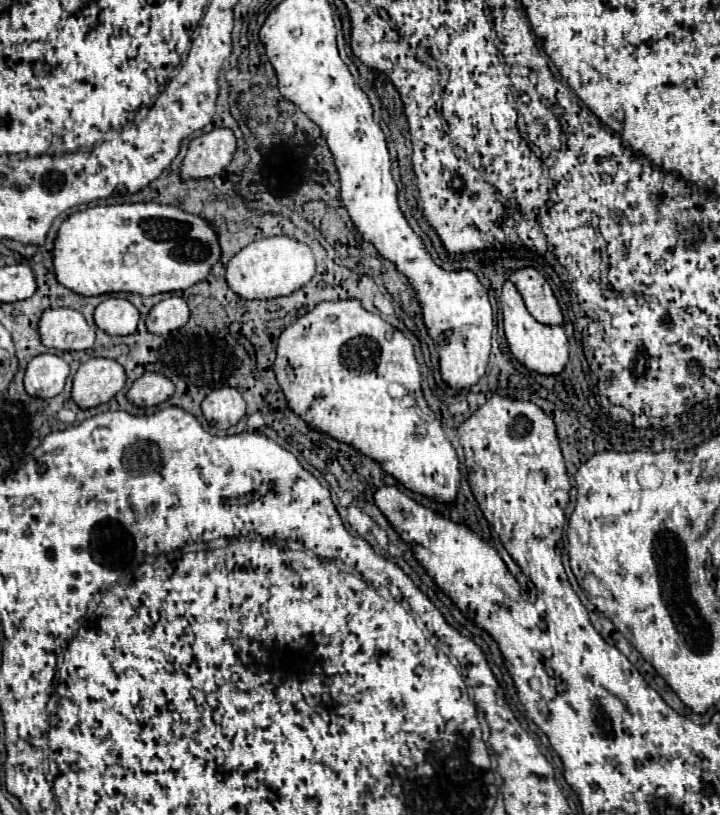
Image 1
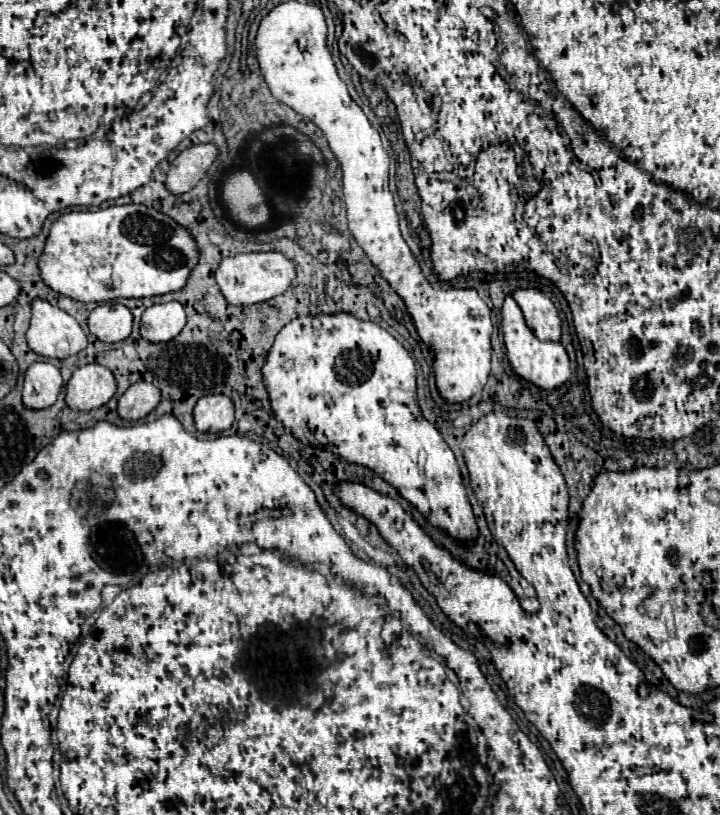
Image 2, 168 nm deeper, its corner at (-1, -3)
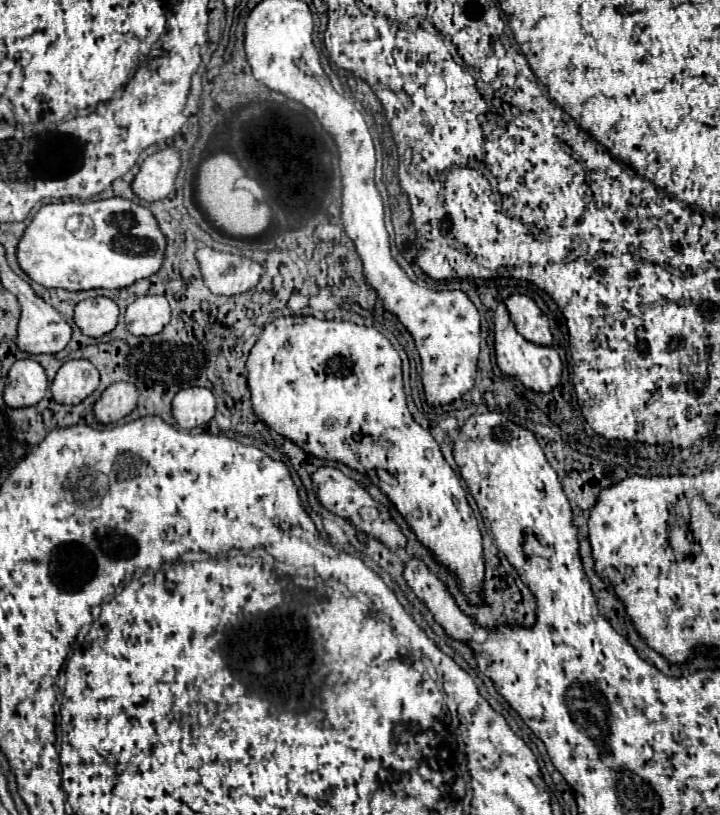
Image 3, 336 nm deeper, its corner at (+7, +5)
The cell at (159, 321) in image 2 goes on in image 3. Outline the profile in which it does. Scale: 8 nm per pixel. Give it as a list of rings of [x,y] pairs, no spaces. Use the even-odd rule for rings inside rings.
[[[164,296],[136,298],[126,310],[126,328],[134,336],[158,334],[170,322],[170,306]]]

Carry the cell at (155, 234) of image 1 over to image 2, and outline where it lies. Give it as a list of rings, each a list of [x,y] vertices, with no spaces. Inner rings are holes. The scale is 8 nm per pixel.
[[[126,204],[62,214],[50,228],[38,266],[52,290],[78,302],[100,302],[182,290],[198,260],[200,248],[184,226],[154,208]]]

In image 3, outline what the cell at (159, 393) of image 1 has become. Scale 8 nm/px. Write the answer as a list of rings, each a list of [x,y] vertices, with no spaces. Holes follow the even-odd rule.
[[[116,382],[108,386],[94,404],[94,418],[100,424],[112,424],[128,416],[138,402],[138,390],[130,382]]]

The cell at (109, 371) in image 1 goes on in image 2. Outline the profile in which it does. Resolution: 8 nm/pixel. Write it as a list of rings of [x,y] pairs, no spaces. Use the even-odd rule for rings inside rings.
[[[86,364],[74,370],[66,386],[66,404],[72,410],[94,410],[116,394],[116,378],[102,364]]]

